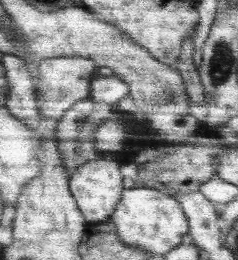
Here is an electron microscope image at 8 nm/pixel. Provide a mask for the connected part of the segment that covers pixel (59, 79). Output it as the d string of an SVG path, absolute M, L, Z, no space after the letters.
M64 56L42 61L41 66L38 67L40 77L38 77L37 90L40 96L39 106L45 122L57 123L68 108L89 97L89 81L96 68L96 62L84 56Z

